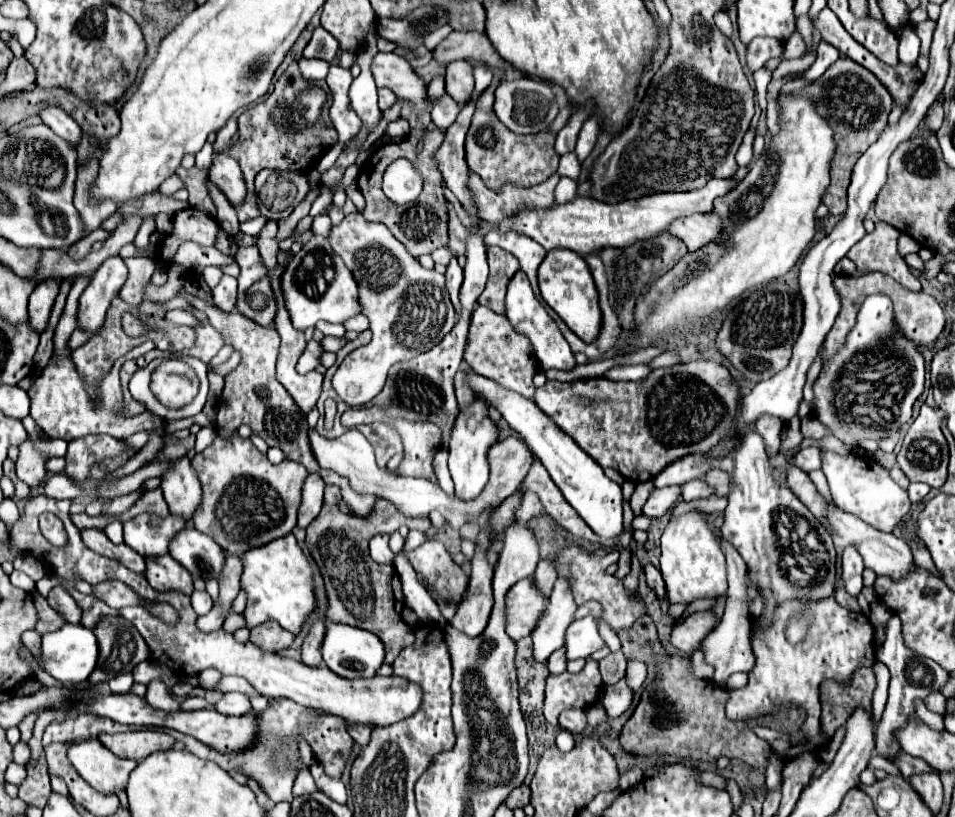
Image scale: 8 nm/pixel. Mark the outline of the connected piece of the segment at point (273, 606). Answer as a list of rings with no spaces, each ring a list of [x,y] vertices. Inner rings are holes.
[[[294,534],[246,550],[238,554],[238,558],[242,560],[244,566],[242,590],[248,596],[248,604],[244,612],[246,624],[258,626],[262,622],[274,620],[288,632],[298,634],[304,618],[314,610],[314,586],[312,586],[312,568],[304,552],[296,544]]]

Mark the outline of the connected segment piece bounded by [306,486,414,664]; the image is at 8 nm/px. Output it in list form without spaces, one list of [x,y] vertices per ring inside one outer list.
[[[326,486],[322,512],[306,528],[306,546],[316,560],[328,596],[326,618],[332,622],[344,622],[350,626],[366,628],[374,632],[386,648],[386,664],[392,664],[402,648],[414,642],[412,628],[402,620],[404,598],[400,594],[400,578],[394,576],[394,568],[380,568],[370,554],[368,542],[376,534],[392,534],[398,530],[398,514],[386,514],[386,504],[378,500],[374,510],[366,518],[352,518],[338,510],[340,488]]]

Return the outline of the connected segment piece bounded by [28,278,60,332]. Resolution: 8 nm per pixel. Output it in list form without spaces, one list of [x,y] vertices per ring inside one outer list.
[[[56,278],[42,282],[30,296],[30,306],[28,306],[28,314],[30,314],[30,322],[34,322],[34,326],[38,326],[38,332],[42,332],[48,324],[48,316],[52,310],[52,304],[58,296],[60,290],[60,282],[56,282]]]

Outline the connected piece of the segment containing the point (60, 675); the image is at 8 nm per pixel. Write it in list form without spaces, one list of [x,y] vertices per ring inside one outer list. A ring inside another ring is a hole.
[[[64,624],[56,632],[42,634],[42,644],[40,644],[40,666],[42,666],[42,669],[31,652],[23,645],[20,649],[20,656],[29,663],[33,674],[44,686],[61,688],[72,686],[72,684],[82,684],[84,680],[88,680],[88,676],[94,670],[96,660],[98,660],[98,642],[96,642],[96,636],[94,636],[92,630],[86,630],[80,624],[76,624],[76,626],[74,624]]]

